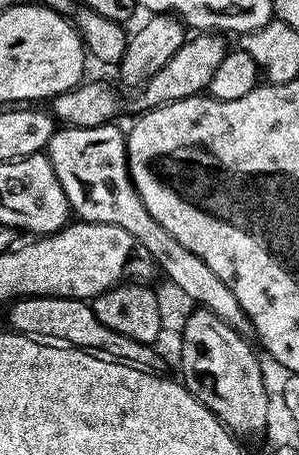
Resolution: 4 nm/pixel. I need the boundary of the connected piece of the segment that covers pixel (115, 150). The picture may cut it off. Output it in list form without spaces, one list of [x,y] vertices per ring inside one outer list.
[[[113,122],[101,123],[95,127],[63,126],[55,130],[54,136],[46,145],[44,154],[60,183],[71,212],[79,220],[88,223],[120,225],[124,233],[132,233],[135,244],[142,247],[151,264],[158,267],[170,278],[170,283],[182,295],[187,295],[201,310],[211,311],[220,321],[227,323],[232,330],[246,337],[251,334],[250,319],[244,313],[236,293],[196,257],[190,249],[184,249],[170,234],[144,209],[130,179],[126,167],[126,137],[123,128],[114,127]]]

